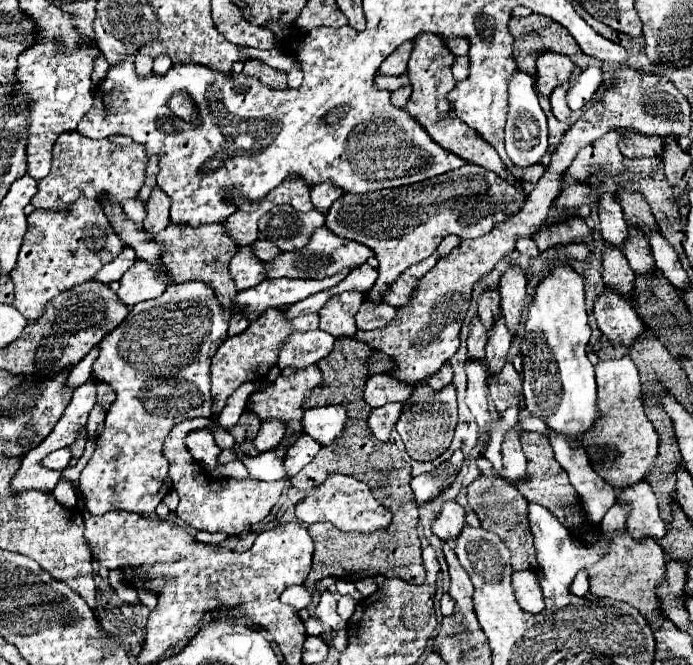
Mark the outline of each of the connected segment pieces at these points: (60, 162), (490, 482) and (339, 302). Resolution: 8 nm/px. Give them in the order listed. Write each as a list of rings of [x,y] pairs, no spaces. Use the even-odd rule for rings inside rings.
[[[64,132],[52,146],[52,170],[46,178],[38,180],[38,192],[32,198],[36,208],[66,210],[78,198],[92,198],[106,206],[122,206],[126,200],[136,198],[144,184],[146,154],[144,148],[132,142],[128,148],[114,146],[108,138],[92,140],[80,132]]]
[[[480,476],[468,486],[468,504],[478,514],[482,528],[498,534],[504,540],[504,544],[512,552],[514,570],[538,570],[536,546],[528,522],[528,500],[518,492],[516,486],[504,482],[498,476]]]
[[[344,292],[330,302],[324,304],[320,314],[320,330],[332,334],[334,338],[354,338],[356,336],[356,324],[354,316],[362,306],[362,294],[360,292]]]

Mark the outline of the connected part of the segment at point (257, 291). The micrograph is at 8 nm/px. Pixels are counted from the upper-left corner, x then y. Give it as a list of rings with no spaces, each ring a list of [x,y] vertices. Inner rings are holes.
[[[342,270],[336,276],[324,278],[324,280],[292,280],[292,278],[268,278],[260,282],[254,288],[248,288],[236,296],[236,306],[242,308],[242,312],[254,320],[258,318],[266,308],[272,306],[290,306],[294,302],[300,302],[320,290],[336,286],[340,280],[344,280],[350,274],[350,270]]]

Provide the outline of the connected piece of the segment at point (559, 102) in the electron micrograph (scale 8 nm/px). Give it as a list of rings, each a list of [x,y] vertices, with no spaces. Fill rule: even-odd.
[[[558,86],[558,88],[552,92],[550,104],[552,104],[554,116],[556,116],[560,122],[568,120],[568,116],[572,114],[572,110],[570,110],[570,106],[568,106],[568,102],[566,102],[566,88],[564,88],[564,86]]]

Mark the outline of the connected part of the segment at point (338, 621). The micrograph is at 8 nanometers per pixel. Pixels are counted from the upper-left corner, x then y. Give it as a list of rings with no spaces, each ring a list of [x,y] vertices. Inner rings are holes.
[[[324,590],[324,592],[320,594],[320,604],[316,606],[316,618],[318,618],[322,624],[330,626],[332,630],[342,630],[344,624],[346,624],[346,622],[336,614],[336,600],[334,600],[334,596],[332,596],[328,590]]]

